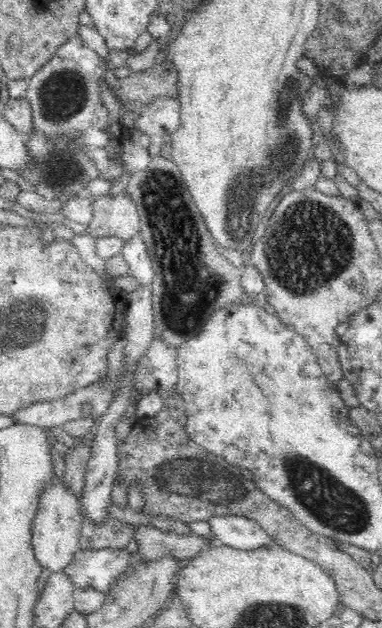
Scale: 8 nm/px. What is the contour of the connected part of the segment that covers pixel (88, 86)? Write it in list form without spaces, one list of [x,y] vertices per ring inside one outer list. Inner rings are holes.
[[[73,35],[61,44],[52,58],[40,67],[29,79],[27,79],[28,90],[25,98],[29,101],[33,112],[33,125],[36,132],[44,133],[48,137],[66,137],[66,139],[76,139],[76,147],[82,147],[84,153],[96,163],[100,171],[99,179],[110,180],[114,182],[120,179],[123,170],[121,156],[116,160],[114,154],[116,151],[110,146],[108,141],[108,111],[102,105],[101,90],[98,79],[101,76],[109,76],[110,70],[107,67],[108,62],[100,58],[98,53],[88,46],[80,36]]]

